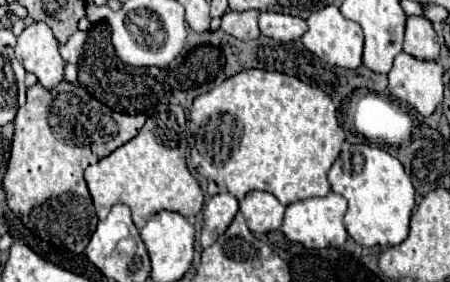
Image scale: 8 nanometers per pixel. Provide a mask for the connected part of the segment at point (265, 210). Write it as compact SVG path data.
M250 192L240 204L240 212L254 234L278 230L284 218L286 206L282 206L270 192Z

